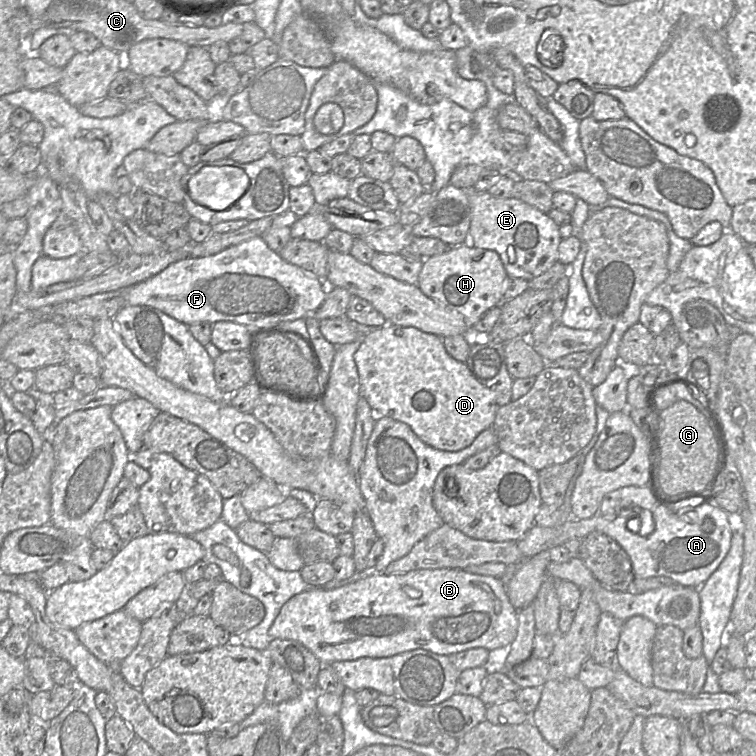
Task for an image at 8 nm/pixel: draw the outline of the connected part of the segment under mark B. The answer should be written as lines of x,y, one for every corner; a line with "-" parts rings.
421,569
384,575
370,572
367,576
339,588
309,587
291,597
273,621
269,635
274,639
294,640
308,648
324,666
335,661
363,657
390,657
415,649
439,655
453,655
482,647
492,653
492,661
514,641
518,628
518,610
511,604
504,580
473,574
465,569

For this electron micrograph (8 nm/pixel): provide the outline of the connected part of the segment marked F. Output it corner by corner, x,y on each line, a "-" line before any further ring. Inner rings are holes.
254,237
214,255
187,258
170,264
158,274
129,287
125,305
149,306
186,325
231,321
256,329
306,318
322,305
327,294
328,284
325,281
285,261
261,237

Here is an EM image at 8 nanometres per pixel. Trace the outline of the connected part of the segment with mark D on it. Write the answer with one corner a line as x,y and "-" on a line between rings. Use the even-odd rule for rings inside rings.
394,324
366,328
354,360
362,395
375,415
407,424
433,448
462,450
482,431
493,427
499,408
495,393
474,377
467,363
454,359
446,351
438,335

